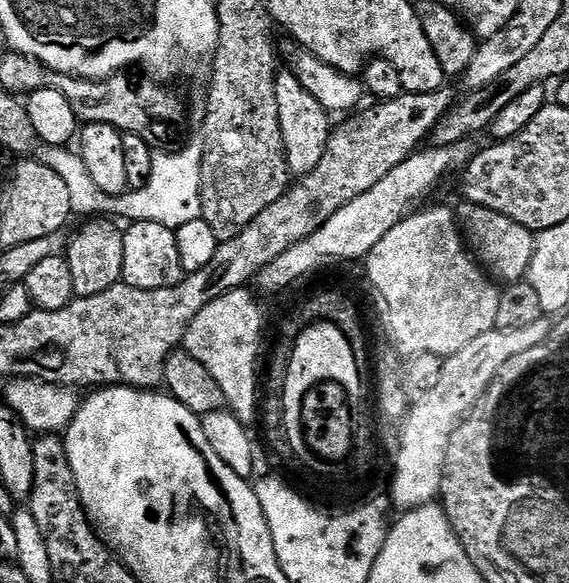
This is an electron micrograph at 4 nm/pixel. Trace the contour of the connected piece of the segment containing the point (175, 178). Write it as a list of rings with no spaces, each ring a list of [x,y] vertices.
[[[184,151],[173,159],[153,158],[148,184],[113,198],[111,203],[113,216],[121,215],[132,223],[157,223],[175,229],[186,225],[186,221],[201,218],[200,155]]]

